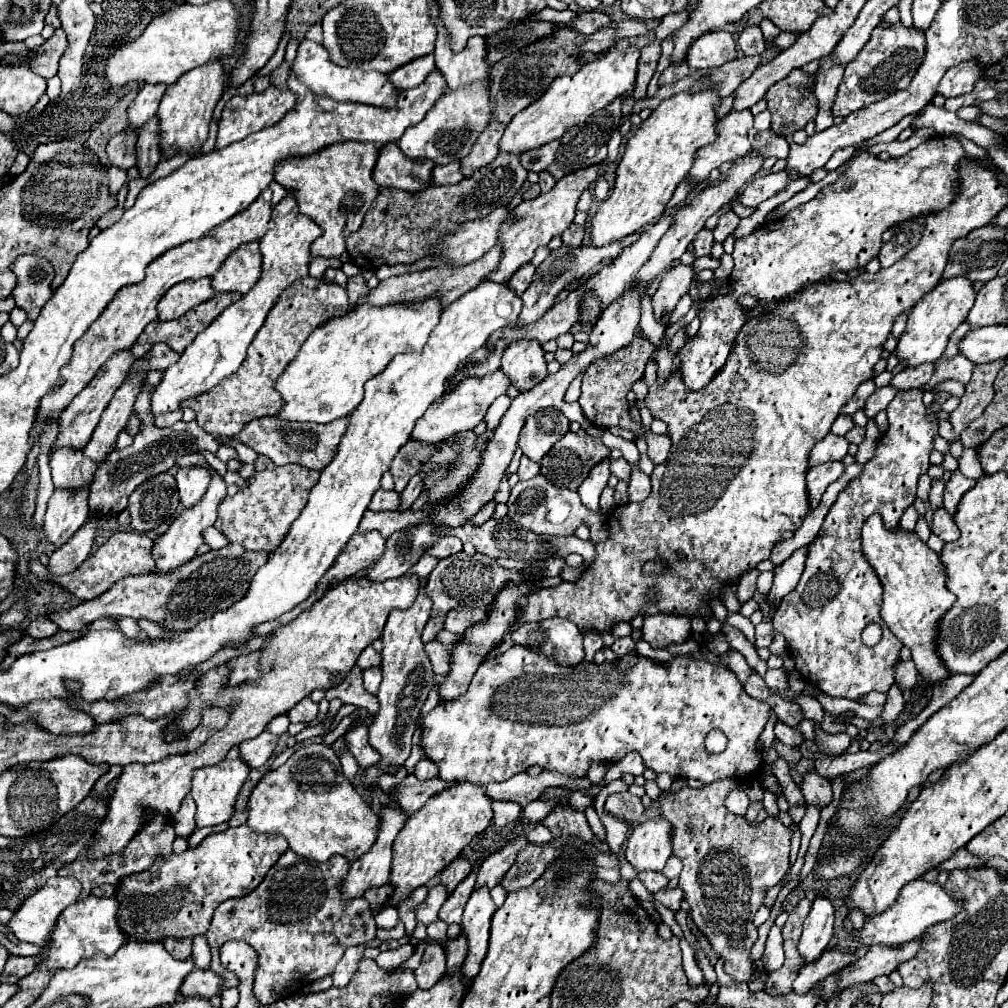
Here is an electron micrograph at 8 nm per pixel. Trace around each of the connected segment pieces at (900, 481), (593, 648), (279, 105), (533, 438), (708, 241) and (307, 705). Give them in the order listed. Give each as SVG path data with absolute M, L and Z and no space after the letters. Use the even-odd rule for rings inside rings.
M913 388L897 392L891 400L887 406L889 430L879 440L875 456L863 466L861 476L839 492L825 516L823 528L809 546L799 586L783 598L773 616L773 628L785 636L789 652L795 658L795 670L807 682L817 680L817 688L829 696L857 702L873 690L887 692L895 682L893 666L899 660L903 644L881 622L881 582L863 558L861 528L869 516L881 514L883 524L895 530L903 512L915 502L917 480L929 468L933 440L939 434L939 418L927 418L927 408L921 398L923 392ZM871 622L881 624L883 638L877 646L869 648L863 644L861 632Z
M589 632L585 634L585 660L593 662L595 654L603 648L603 634L597 632Z
M269 86L261 94L249 94L249 96L235 94L223 108L215 148L225 148L233 142L239 142L239 140L247 138L253 132L259 132L267 126L273 126L275 122L279 122L279 118L283 118L283 114L295 110L295 102L297 102L295 92L291 92L289 88L279 88L279 86Z
M545 408L539 410L539 414L527 418L523 434L519 434L519 446L529 460L541 462L547 450L551 450L551 446L567 432L569 420L565 414L557 408Z
M703 228L695 240L693 240L693 254L699 258L699 256L707 256L711 252L711 246L713 246L713 232Z
M303 698L299 704L295 704L291 708L291 722L297 724L297 722L311 722L315 720L319 714L319 704L313 702L311 698Z

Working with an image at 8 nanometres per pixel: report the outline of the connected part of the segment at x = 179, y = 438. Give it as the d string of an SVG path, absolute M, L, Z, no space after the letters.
M177 422L171 428L155 428L153 424L145 426L145 430L141 434L137 434L133 438L133 444L125 450L113 450L107 458L107 462L103 462L99 466L99 470L95 472L95 482L91 484L91 494L89 494L89 510L95 516L107 516L107 514L119 514L127 508L127 498L129 494L147 478L167 472L175 460L179 456L185 454L195 454L197 450L209 450L209 452L217 452L219 442L207 434L205 430L201 430L197 426L197 422Z

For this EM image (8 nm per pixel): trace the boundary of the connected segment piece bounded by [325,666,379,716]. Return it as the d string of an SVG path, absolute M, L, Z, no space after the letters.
M357 666L351 670L351 676L347 676L339 686L327 690L327 700L333 700L333 698L339 698L343 704L353 704L355 708L363 708L367 710L371 716L377 714L379 710L379 700L377 696L369 694L365 688L363 688L363 676L361 676L363 670L359 670Z

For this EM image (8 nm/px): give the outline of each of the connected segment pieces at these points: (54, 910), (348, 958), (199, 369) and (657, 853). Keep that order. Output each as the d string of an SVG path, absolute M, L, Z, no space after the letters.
M49 878L45 886L41 886L31 898L23 900L23 906L19 906L19 910L13 912L13 918L9 920L7 928L13 936L17 936L17 940L21 942L29 942L29 944L37 944L43 946L49 942L49 934L51 934L51 926L55 926L55 918L61 914L63 908L67 908L69 904L73 904L75 900L79 900L79 882L75 878Z
M357 946L357 948L347 948L347 952L343 954L343 958L339 960L339 964L335 966L335 972L333 972L333 986L337 988L343 988L349 984L349 980L353 978L353 972L357 970L361 958L363 958L363 952L365 952L365 946Z
M287 194L279 202L279 206L273 208L273 222L275 222L275 226L271 230L267 230L267 234L259 240L259 250L263 256L259 282L251 288L251 292L247 292L237 302L227 306L219 314L219 318L211 322L211 326L207 326L201 334L197 334L193 344L181 354L179 362L165 370L161 384L151 394L151 414L153 416L177 410L181 400L199 396L199 394L203 394L203 390L217 386L221 382L221 378L231 376L245 360L247 348L249 348L255 332L263 326L265 316L277 302L279 294L287 286L291 286L295 280L307 276L307 268L311 262L309 248L311 248L313 240L321 236L321 228L311 218L303 216L297 210L297 202L295 202L295 198L291 198L291 194Z
M655 816L653 820L639 824L633 828L625 860L635 868L635 872L661 872L667 858L671 856L671 826L663 822L661 816Z

